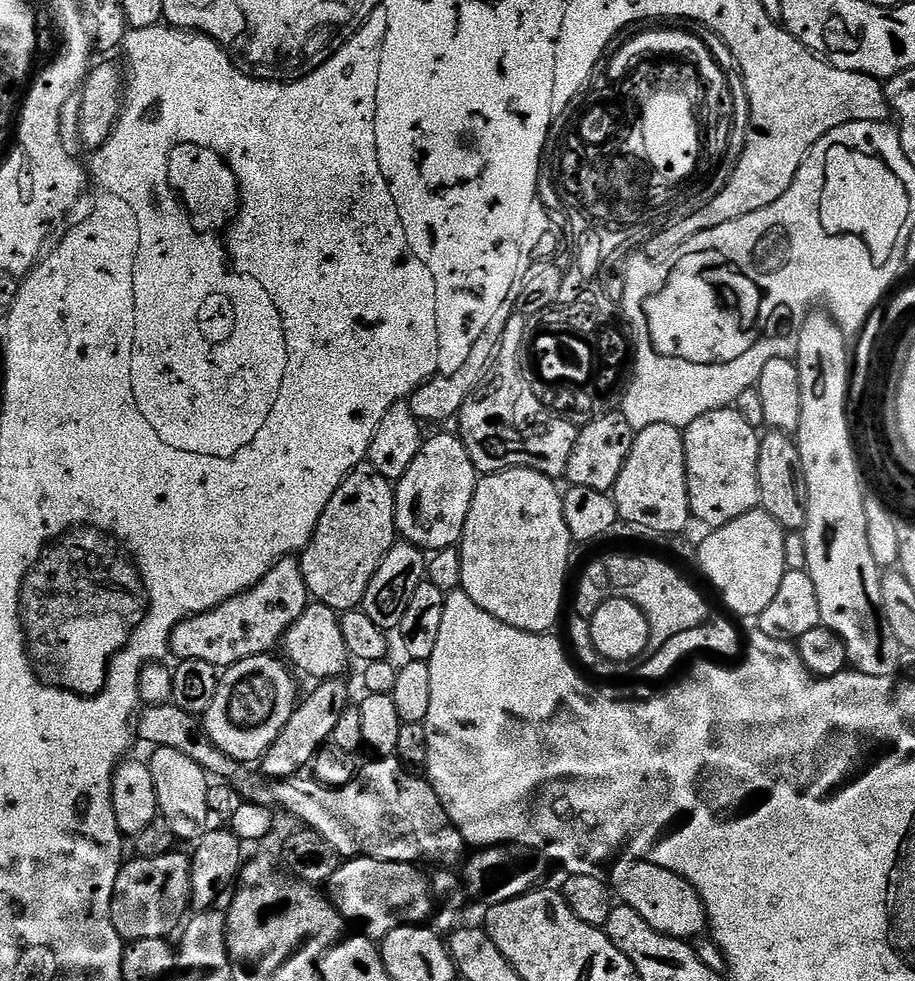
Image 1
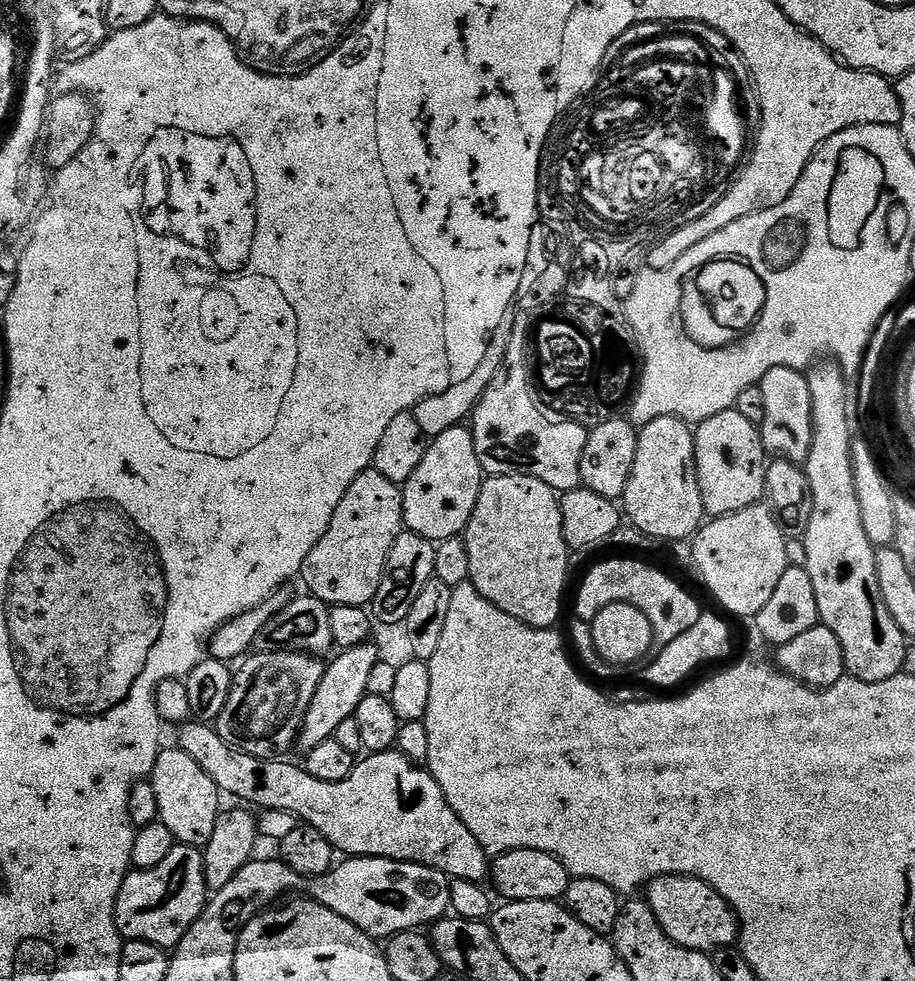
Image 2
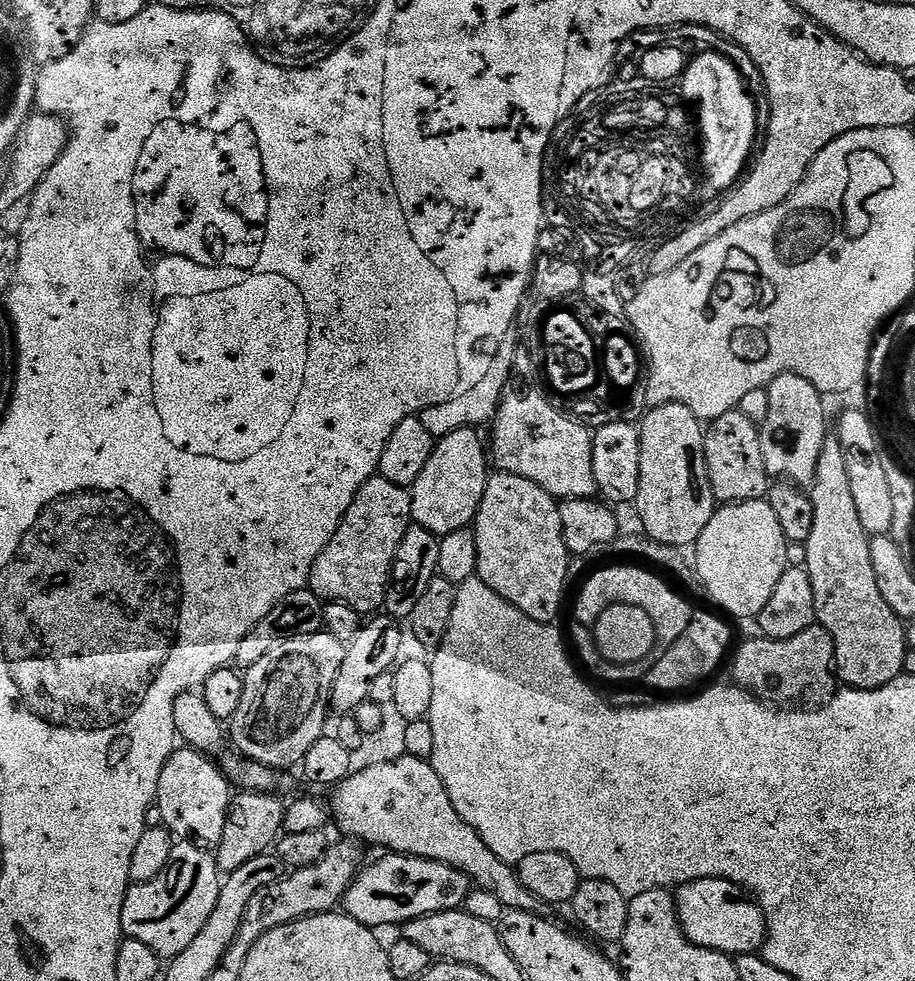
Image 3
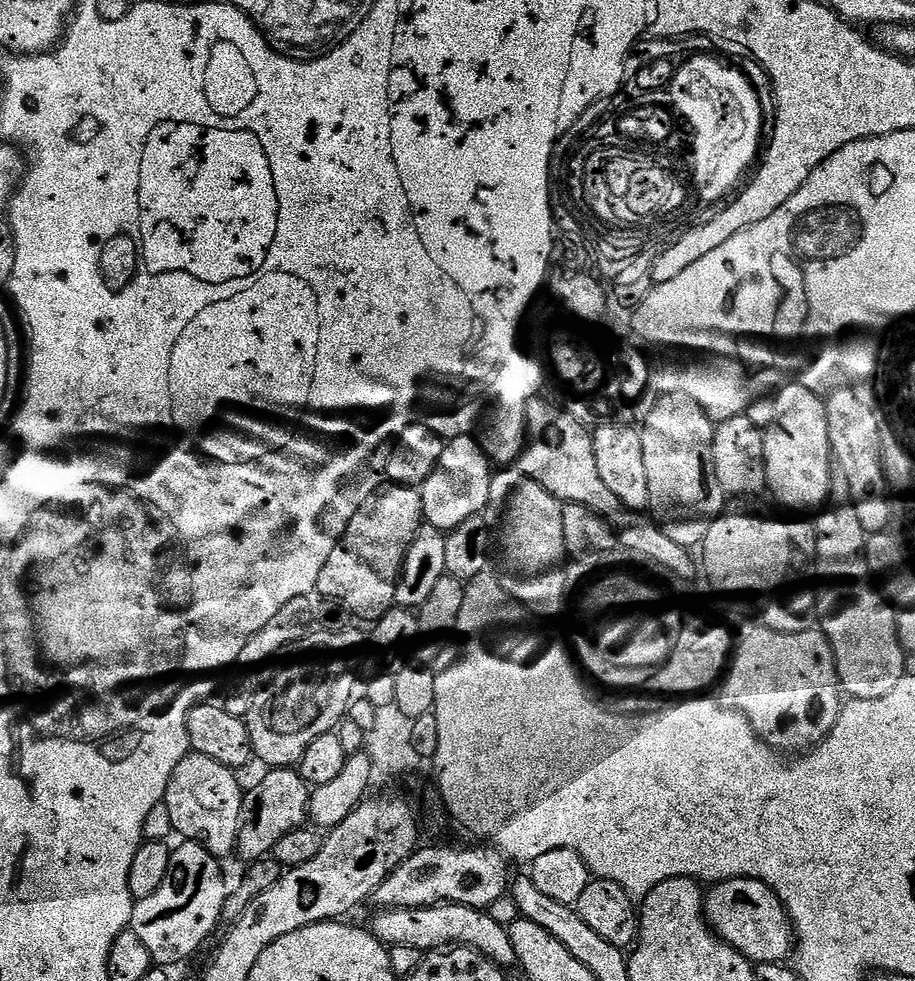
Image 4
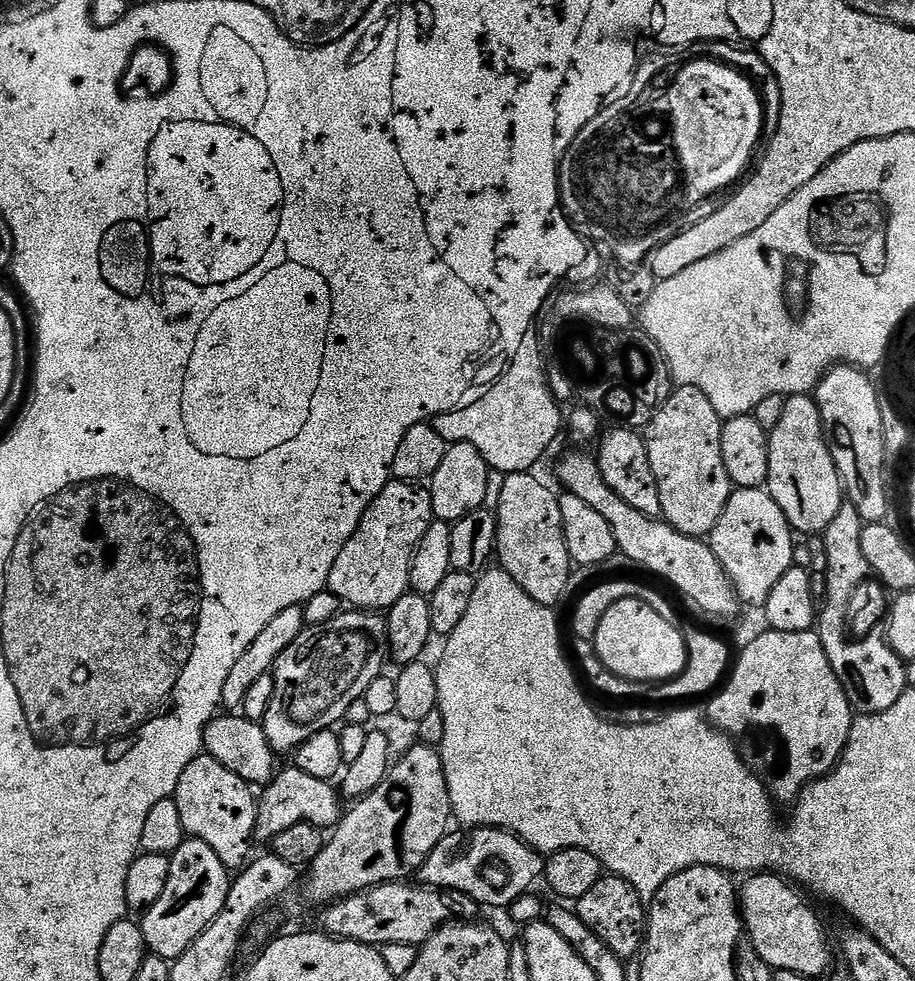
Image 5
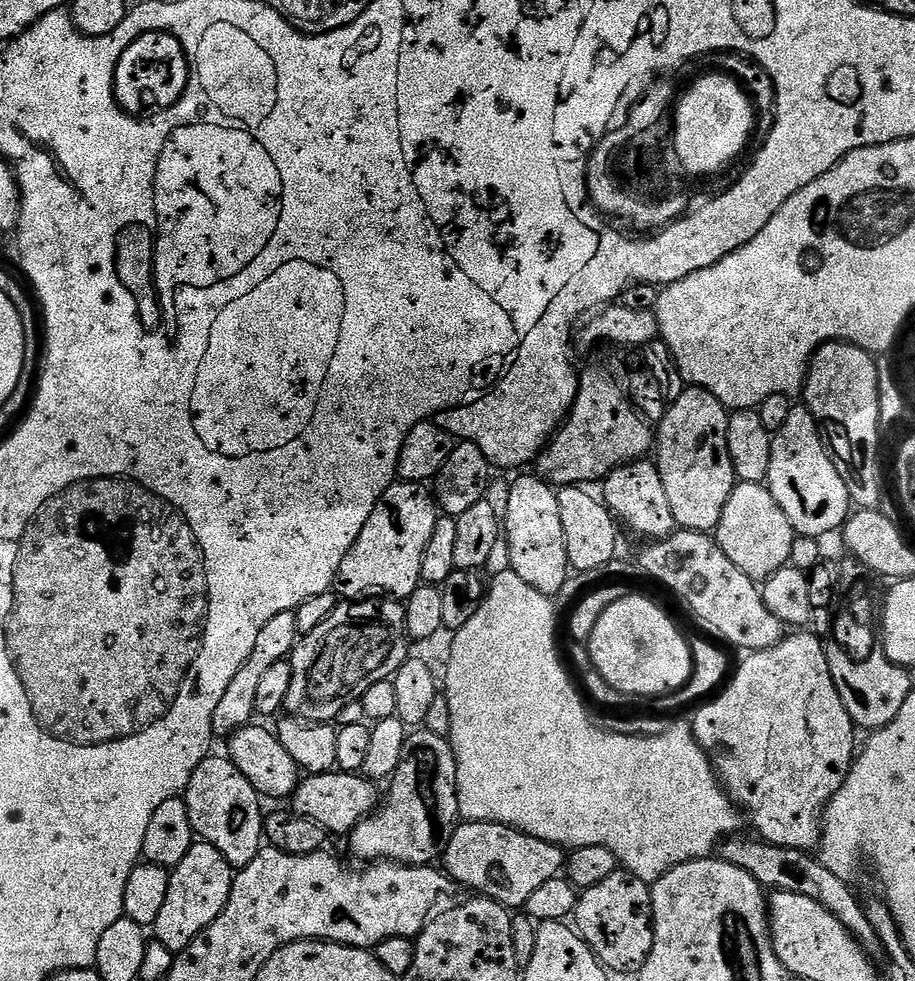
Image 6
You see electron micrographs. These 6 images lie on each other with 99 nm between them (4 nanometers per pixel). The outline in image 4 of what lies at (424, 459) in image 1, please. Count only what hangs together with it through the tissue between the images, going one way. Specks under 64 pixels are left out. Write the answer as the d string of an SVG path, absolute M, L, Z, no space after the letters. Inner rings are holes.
M463 436L447 441L442 450L440 465L434 474L430 474L430 478L426 478L424 484L419 485L426 523L447 534L462 526L466 518L481 515L488 508L493 475L490 457L475 438Z

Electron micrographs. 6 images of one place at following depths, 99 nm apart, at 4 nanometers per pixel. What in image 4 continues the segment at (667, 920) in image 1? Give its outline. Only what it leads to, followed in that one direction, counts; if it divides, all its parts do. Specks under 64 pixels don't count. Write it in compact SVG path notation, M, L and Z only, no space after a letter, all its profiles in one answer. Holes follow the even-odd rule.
M734 878L733 880L721 880L720 883L711 885L704 897L704 919L708 921L708 927L727 942L738 954L742 954L753 965L757 964L784 964L794 952L794 933L792 921L788 919L788 912L782 906L778 894L766 886L766 882L754 878Z

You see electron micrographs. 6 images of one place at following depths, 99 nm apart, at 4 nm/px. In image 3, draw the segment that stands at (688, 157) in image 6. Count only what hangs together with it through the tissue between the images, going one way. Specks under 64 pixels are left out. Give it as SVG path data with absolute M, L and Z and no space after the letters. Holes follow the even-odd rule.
M714 50L692 65L685 88L689 96L701 104L712 181L726 190L731 189L743 175L752 156L750 152L758 124L756 106L735 66Z

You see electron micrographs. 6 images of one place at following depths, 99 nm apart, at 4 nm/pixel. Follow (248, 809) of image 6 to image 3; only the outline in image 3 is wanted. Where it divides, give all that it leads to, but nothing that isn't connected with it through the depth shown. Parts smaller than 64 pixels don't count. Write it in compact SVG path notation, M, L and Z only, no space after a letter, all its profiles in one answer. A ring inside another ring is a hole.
M180 746L162 766L162 778L158 778L158 794L155 807L162 810L163 827L180 842L190 842L205 850L214 850L222 842L222 830L226 830L228 807L232 805L233 785L220 770L215 759L207 760L203 751Z

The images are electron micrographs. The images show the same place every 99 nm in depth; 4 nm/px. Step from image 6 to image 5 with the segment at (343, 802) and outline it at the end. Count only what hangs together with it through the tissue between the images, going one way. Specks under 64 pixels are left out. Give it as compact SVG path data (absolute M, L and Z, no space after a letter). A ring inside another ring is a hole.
M295 766L281 767L273 775L259 793L256 805L256 830L254 833L257 841L270 842L282 830L290 830L290 826L299 824L313 824L325 830L331 830L340 823L342 796L339 791L332 789L333 785L326 780L310 778L310 774L302 774ZM260 839L260 840L259 840Z

